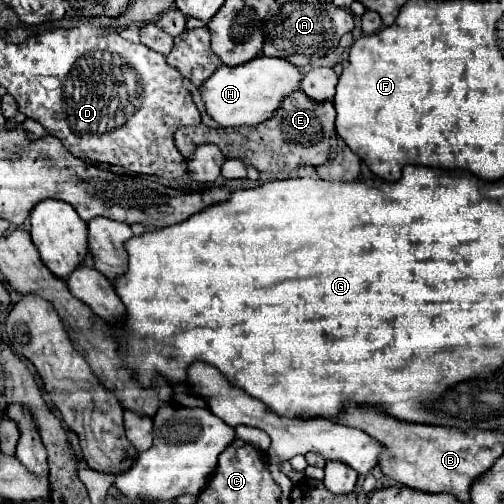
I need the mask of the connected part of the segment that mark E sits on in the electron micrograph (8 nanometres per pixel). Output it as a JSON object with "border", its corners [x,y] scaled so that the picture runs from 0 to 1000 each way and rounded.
{"border":[[[587,179],[579,190],[563,194],[560,214],[528,242],[508,250],[476,250],[476,254],[413,254],[405,246],[369,250],[349,262],[349,290],[361,310],[377,310],[393,286],[421,282],[433,286],[448,313],[476,313],[488,329],[504,329],[524,341],[579,341],[595,329],[635,329],[643,325],[667,278],[663,258],[663,210],[659,202],[623,206],[599,179]]]}

